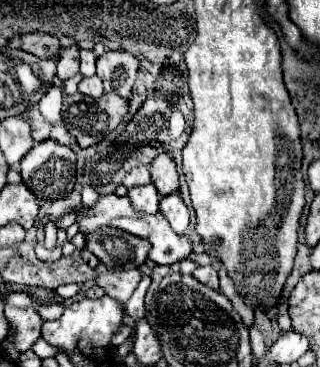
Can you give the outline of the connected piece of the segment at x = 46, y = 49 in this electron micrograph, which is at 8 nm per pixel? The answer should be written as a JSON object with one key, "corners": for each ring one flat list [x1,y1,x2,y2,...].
{"corners":[[28,33,22,37,22,49,28,53,34,53,36,57,58,57,60,41,58,37,52,37,48,33]]}

